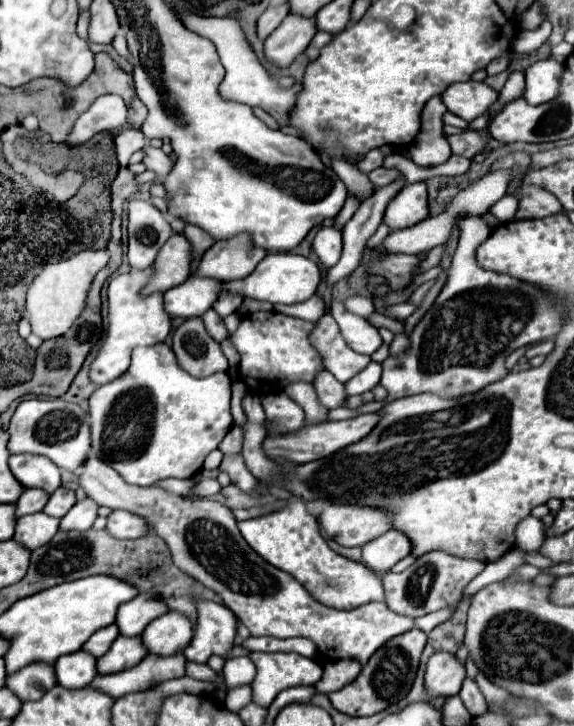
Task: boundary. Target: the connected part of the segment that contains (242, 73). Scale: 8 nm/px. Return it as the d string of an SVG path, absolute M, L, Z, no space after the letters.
M177 10L177 12L181 12L181 22L185 28L209 38L215 44L215 48L221 56L221 64L225 68L225 78L219 86L219 94L223 96L223 100L247 104L251 108L261 108L277 120L279 128L289 126L289 114L295 108L295 100L301 90L301 84L295 84L293 88L283 88L277 80L273 80L271 74L265 70L265 66L259 62L257 54L253 52L251 44L245 38L241 24L235 18L215 18L215 16L205 18L205 16L197 16L189 10Z

